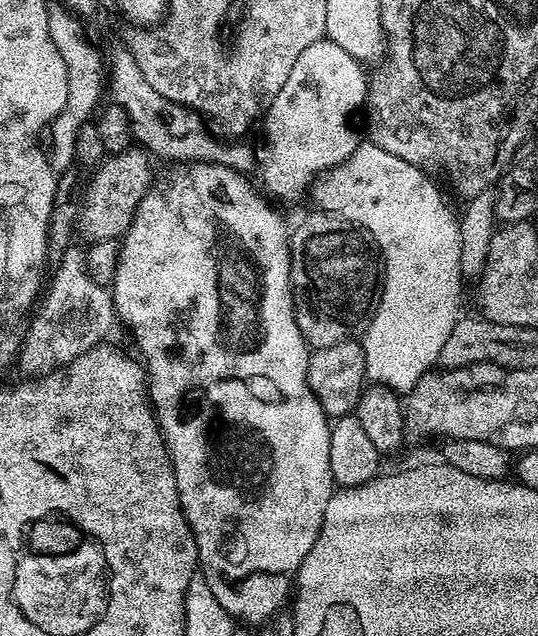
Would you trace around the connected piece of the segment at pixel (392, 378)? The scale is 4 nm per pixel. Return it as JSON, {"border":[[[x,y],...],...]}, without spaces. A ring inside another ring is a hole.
{"border":[[[364,140],[349,159],[328,169],[309,190],[309,201],[311,197],[315,207],[362,227],[381,254],[381,292],[361,344],[365,351],[367,381],[385,385],[400,395],[411,393],[419,380],[436,368],[441,347],[445,347],[445,339],[449,339],[449,331],[453,331],[460,312],[459,296],[465,286],[461,271],[460,218],[427,177],[430,176],[413,163],[405,163],[405,159],[381,151],[372,141]]]}

